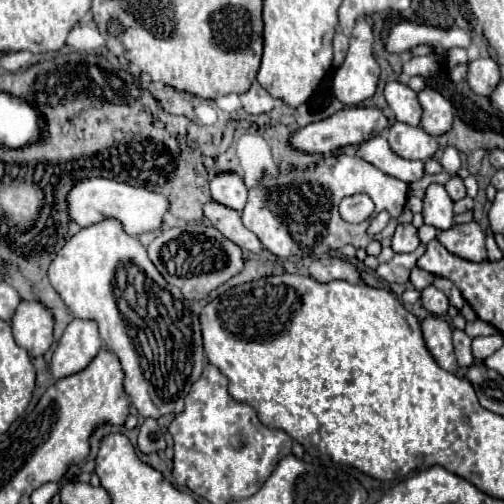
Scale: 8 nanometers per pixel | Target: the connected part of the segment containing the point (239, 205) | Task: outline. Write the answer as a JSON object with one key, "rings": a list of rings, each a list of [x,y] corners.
{"rings":[[[217,174],[211,180],[211,198],[227,208],[241,212],[247,202],[247,188],[237,174]]]}

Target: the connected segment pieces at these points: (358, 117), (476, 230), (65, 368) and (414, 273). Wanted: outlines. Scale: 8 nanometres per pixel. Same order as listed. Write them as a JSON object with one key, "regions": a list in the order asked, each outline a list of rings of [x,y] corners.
{"regions":[[[[349,106],[349,108],[343,108],[341,112],[333,114],[331,118],[327,118],[323,122],[315,122],[315,124],[309,124],[305,128],[295,130],[289,138],[289,146],[295,148],[297,152],[327,154],[327,152],[333,152],[333,150],[349,146],[349,144],[361,144],[361,142],[365,142],[377,134],[383,134],[385,130],[389,130],[389,122],[379,108]]],[[[469,222],[463,226],[453,226],[447,232],[439,234],[439,242],[455,256],[471,262],[487,260],[485,250],[485,234],[477,222]]],[[[71,320],[57,344],[57,350],[53,352],[53,378],[61,380],[85,370],[101,348],[103,342],[99,336],[99,328],[93,320]]],[[[413,268],[411,270],[411,284],[417,288],[417,290],[423,290],[423,288],[427,288],[427,286],[431,286],[431,282],[433,282],[433,278],[435,276],[431,276],[429,272],[423,272],[421,268]]]]}

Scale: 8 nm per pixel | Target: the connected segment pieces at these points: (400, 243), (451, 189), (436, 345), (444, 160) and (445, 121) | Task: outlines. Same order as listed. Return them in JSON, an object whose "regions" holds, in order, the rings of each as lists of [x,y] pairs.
{"regions":[[[[399,224],[393,236],[393,250],[395,252],[413,252],[419,246],[417,228],[413,224]]],[[[451,178],[447,184],[445,184],[445,190],[447,190],[447,194],[451,196],[451,200],[461,200],[461,198],[465,198],[467,194],[465,194],[465,186],[463,186],[463,180],[461,178]]],[[[429,316],[421,324],[423,328],[423,340],[427,344],[427,350],[435,358],[435,362],[445,368],[447,372],[457,374],[459,366],[453,354],[453,344],[451,344],[451,326],[437,316]]],[[[449,146],[449,148],[445,148],[445,152],[443,152],[443,156],[441,156],[441,166],[443,166],[443,170],[445,172],[449,172],[449,174],[455,174],[459,168],[461,168],[461,160],[459,160],[459,150],[455,148],[455,146]]],[[[425,88],[419,92],[419,102],[423,108],[421,116],[421,128],[431,136],[441,136],[451,130],[453,124],[453,106],[449,100],[445,100],[439,92]]]]}

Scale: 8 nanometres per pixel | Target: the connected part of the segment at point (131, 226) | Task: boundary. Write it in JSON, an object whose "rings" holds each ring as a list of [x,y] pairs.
{"rings":[[[91,178],[81,180],[69,192],[69,216],[81,228],[99,224],[107,218],[115,218],[123,224],[123,230],[129,236],[139,236],[145,232],[155,232],[163,226],[163,216],[169,210],[169,200],[153,190],[147,188],[133,188],[129,184],[121,184],[107,178]]]}

